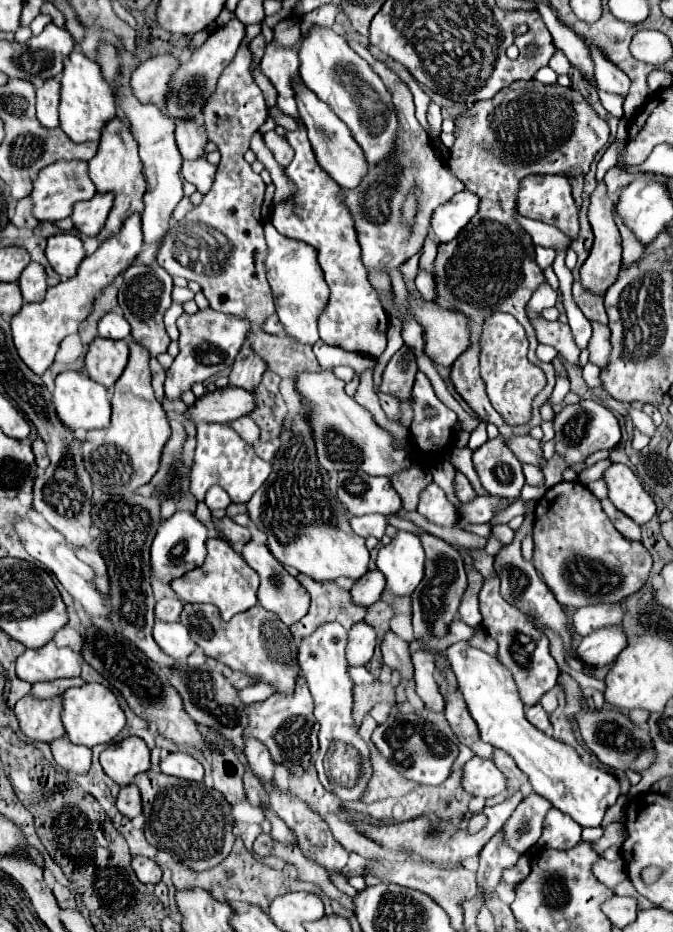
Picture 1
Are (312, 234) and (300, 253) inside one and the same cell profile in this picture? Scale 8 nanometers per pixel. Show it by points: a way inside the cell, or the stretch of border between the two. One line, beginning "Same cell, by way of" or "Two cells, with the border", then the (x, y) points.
Two cells, with the border (268, 219), (283, 236), (300, 240), (315, 248), (319, 266), (321, 266), (324, 272), (325, 282), (330, 290), (329, 299), (326, 302)

